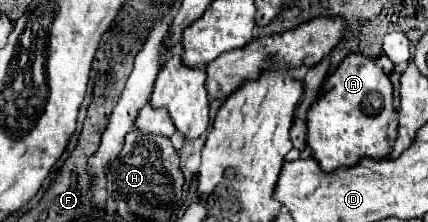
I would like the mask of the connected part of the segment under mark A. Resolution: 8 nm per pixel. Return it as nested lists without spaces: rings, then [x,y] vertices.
[[[359,53],[343,59],[333,75],[324,81],[317,101],[307,115],[307,143],[321,171],[333,173],[339,167],[353,167],[359,159],[385,159],[397,139],[397,111],[393,107],[393,87],[381,67]]]

